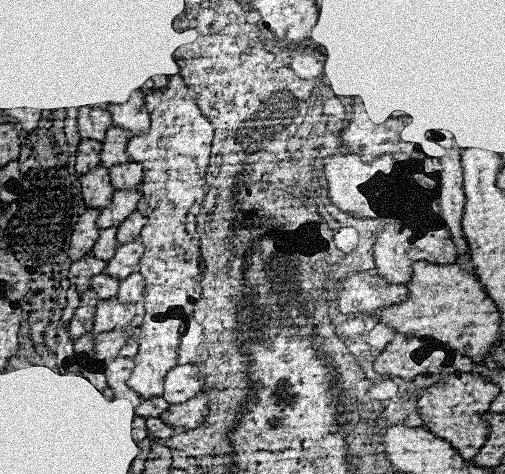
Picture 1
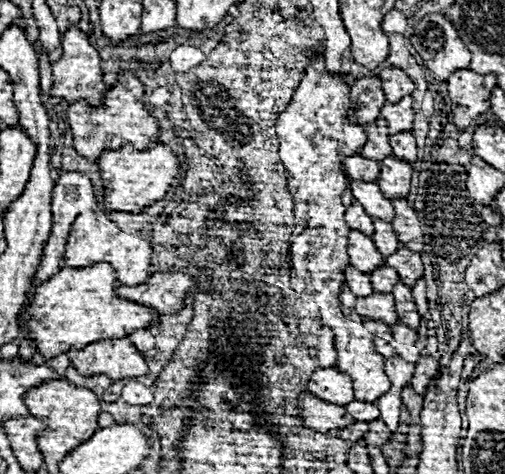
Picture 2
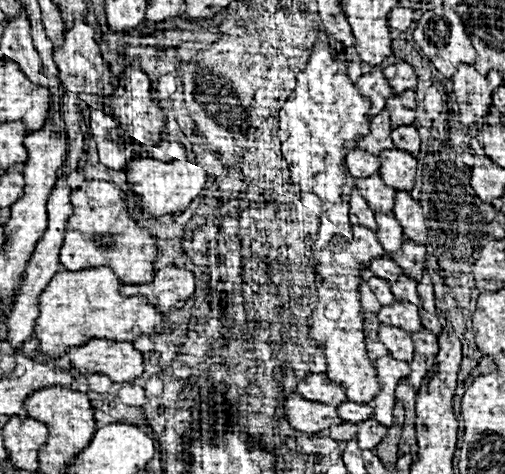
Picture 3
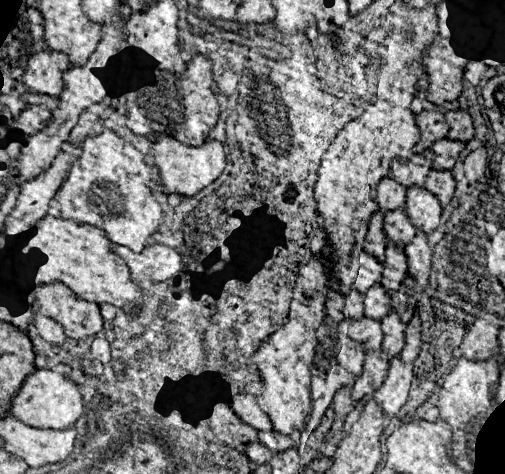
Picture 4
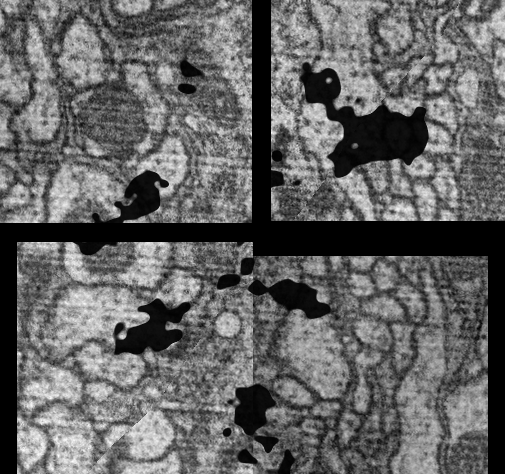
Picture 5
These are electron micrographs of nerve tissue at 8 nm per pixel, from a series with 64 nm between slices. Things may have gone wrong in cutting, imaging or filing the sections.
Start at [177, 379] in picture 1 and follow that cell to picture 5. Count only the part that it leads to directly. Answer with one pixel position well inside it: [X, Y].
[287, 388]

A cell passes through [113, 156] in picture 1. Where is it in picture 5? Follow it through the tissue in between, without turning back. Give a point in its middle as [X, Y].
[410, 105]

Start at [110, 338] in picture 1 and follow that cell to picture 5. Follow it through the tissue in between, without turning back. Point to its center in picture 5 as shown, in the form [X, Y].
[372, 332]

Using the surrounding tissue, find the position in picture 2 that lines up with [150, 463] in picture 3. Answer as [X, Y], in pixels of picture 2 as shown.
[154, 460]

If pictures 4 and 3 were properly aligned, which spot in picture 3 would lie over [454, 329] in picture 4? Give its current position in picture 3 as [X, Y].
[466, 266]

